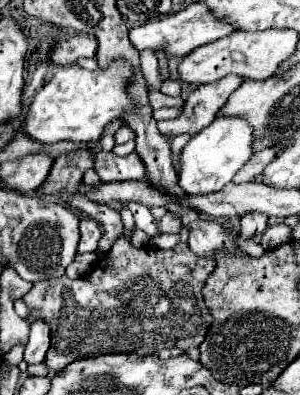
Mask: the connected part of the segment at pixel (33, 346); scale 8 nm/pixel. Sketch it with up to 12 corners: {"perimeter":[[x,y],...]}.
{"perimeter":[[38,318],[30,322],[24,360],[38,364],[50,346],[50,326]]}

